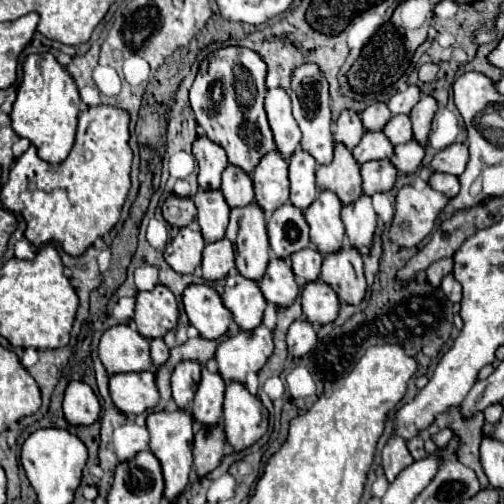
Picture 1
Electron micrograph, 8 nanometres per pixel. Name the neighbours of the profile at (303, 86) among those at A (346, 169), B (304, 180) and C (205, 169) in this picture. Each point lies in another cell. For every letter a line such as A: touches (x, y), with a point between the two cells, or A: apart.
A: touches (332, 159)
B: touches (309, 154)
C: apart

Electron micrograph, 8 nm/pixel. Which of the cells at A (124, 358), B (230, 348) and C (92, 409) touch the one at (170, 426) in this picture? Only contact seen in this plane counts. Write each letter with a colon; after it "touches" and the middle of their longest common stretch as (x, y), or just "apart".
A: apart
B: apart
C: apart

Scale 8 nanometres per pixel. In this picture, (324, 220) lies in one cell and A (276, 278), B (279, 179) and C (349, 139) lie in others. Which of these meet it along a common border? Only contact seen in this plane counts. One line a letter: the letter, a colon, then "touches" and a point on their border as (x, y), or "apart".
A: apart
B: apart
C: apart

